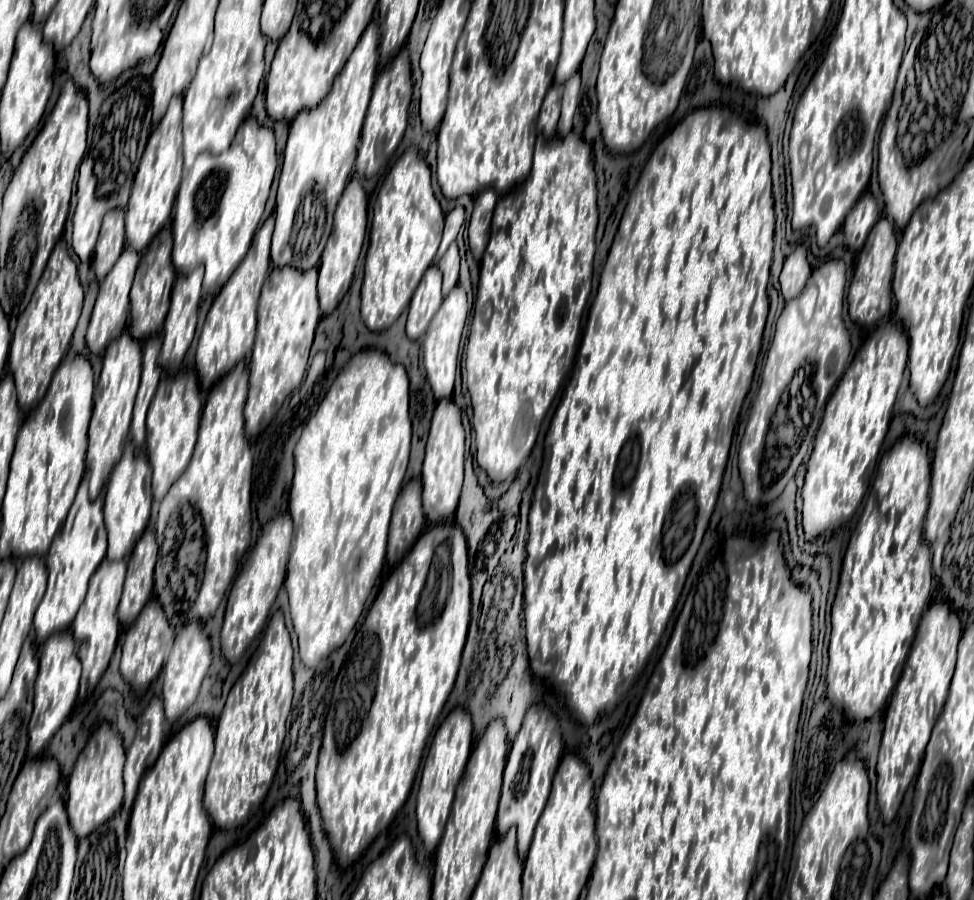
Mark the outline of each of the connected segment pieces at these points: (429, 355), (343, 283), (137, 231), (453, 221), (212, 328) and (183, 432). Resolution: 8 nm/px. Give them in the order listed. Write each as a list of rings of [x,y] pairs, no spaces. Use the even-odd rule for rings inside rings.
[[[458,282],[442,300],[442,306],[430,320],[430,326],[422,338],[422,352],[424,352],[424,368],[426,368],[426,378],[432,386],[434,396],[440,398],[450,398],[454,390],[454,376],[456,376],[456,358],[458,358],[458,344],[460,336],[466,324],[468,316],[468,300],[462,284]]]
[[[352,178],[346,184],[342,198],[336,206],[334,228],[326,242],[326,248],[324,248],[322,260],[320,260],[320,268],[318,268],[318,298],[320,298],[322,314],[330,314],[350,288],[354,268],[356,268],[356,262],[358,262],[358,256],[362,250],[364,234],[366,234],[366,206],[368,206],[368,196],[366,196],[364,188],[360,186],[360,182],[356,178]]]
[[[176,94],[172,96],[164,118],[154,126],[146,142],[144,154],[140,158],[138,172],[134,176],[134,184],[128,200],[128,212],[126,212],[126,244],[130,244],[138,252],[144,252],[148,248],[150,240],[170,220],[172,214],[172,204],[178,192],[180,172],[182,172],[180,116],[182,116],[182,96]]]
[[[454,206],[454,208],[446,214],[444,234],[442,234],[442,242],[440,242],[440,248],[438,248],[438,254],[436,254],[436,260],[434,260],[434,262],[438,262],[438,258],[448,250],[448,244],[456,240],[456,234],[458,234],[462,222],[464,222],[464,208],[462,208],[462,206]]]
[[[274,216],[266,218],[262,228],[258,228],[252,246],[240,266],[232,272],[228,282],[222,286],[218,296],[214,298],[200,338],[198,338],[198,350],[196,350],[196,370],[198,378],[204,390],[210,390],[224,372],[230,372],[240,360],[244,360],[252,352],[254,334],[256,334],[256,304],[260,296],[260,288],[268,276],[270,270],[270,245],[274,228]]]
[[[178,372],[168,382],[161,382],[146,416],[146,452],[152,466],[152,496],[154,508],[162,502],[168,488],[186,470],[198,436],[202,398],[194,372]]]

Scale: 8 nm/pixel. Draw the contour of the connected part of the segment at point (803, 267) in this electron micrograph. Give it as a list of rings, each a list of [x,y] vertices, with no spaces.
[[[798,246],[792,254],[786,256],[784,260],[784,268],[780,274],[780,288],[782,288],[782,296],[786,300],[798,296],[810,276],[812,268],[806,260],[806,250],[804,246]]]

